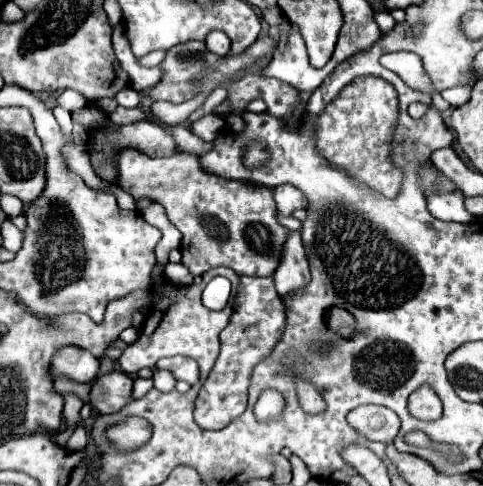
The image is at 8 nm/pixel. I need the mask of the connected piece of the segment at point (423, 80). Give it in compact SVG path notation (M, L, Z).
M390 52L390 54L384 54L380 58L380 64L384 68L396 72L408 86L418 88L418 90L426 90L426 92L432 90L430 80L424 74L422 60L416 54L412 54L412 52Z

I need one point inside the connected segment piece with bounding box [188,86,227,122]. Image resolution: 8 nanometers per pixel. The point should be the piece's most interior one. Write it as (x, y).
(219, 94)

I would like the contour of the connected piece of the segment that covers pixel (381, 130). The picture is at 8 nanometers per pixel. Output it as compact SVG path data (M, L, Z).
M362 76L348 84L334 102L314 122L318 136L318 150L332 164L348 170L354 178L366 182L372 190L394 198L402 185L402 172L390 158L394 126L398 121L399 104L394 88L376 76Z

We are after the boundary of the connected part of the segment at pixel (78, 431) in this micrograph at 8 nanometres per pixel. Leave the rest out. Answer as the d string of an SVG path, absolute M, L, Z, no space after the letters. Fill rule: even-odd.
M78 424L78 426L74 428L74 432L72 432L72 436L70 436L70 440L68 440L66 448L68 448L68 450L82 450L86 444L88 444L86 428L84 428L82 424Z

